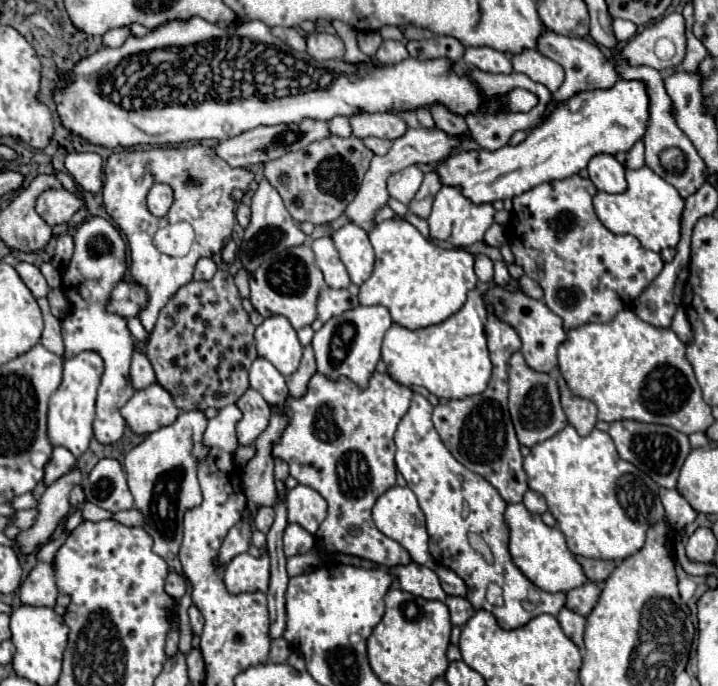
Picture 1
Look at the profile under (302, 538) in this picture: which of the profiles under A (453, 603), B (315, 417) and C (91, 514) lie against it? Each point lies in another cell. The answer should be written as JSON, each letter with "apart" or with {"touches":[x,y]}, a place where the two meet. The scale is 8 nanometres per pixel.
{"A":"apart","B":{"touches":[314,540]},"C":"apart"}

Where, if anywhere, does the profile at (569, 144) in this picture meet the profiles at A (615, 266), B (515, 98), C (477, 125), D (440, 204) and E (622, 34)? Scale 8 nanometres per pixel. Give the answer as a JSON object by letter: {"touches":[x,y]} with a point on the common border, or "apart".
{"A":{"touches":[545,182]},"B":"apart","C":{"touches":[495,149]},"D":{"touches":[468,196]},"E":"apart"}

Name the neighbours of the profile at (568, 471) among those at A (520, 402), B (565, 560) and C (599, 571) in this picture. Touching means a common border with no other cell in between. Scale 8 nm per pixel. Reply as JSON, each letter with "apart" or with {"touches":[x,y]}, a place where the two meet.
{"A":{"touches":[550,436]},"B":{"touches":[565,540]},"C":{"touches":[596,558]}}

